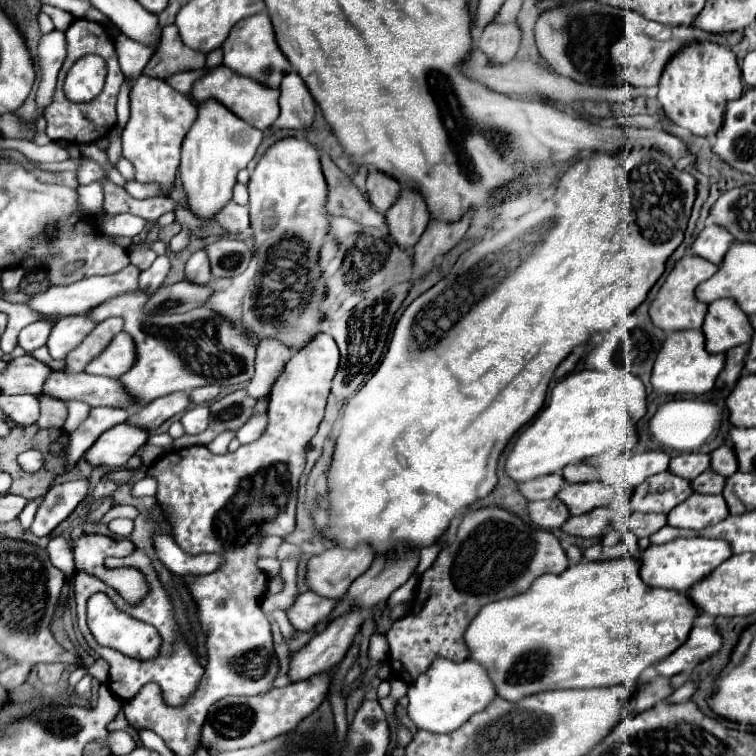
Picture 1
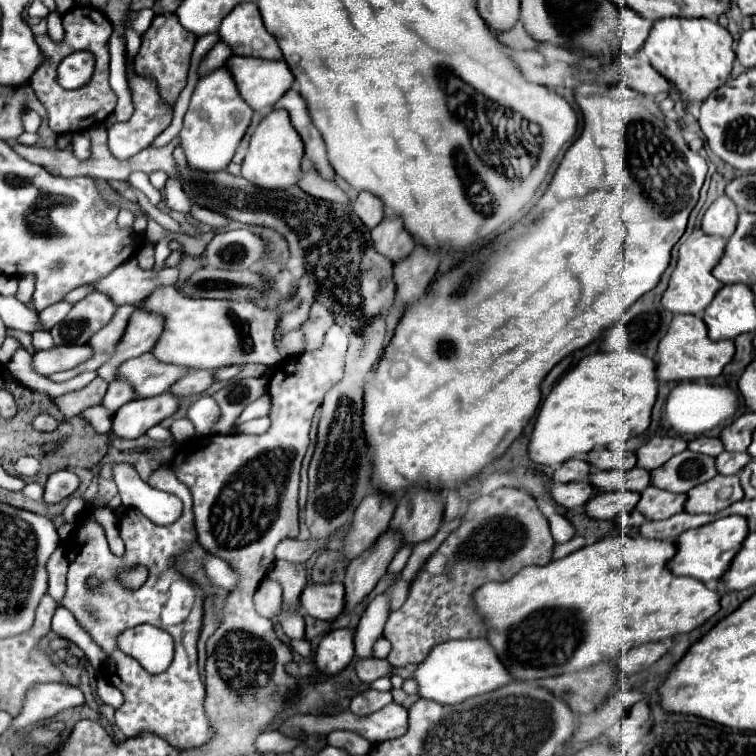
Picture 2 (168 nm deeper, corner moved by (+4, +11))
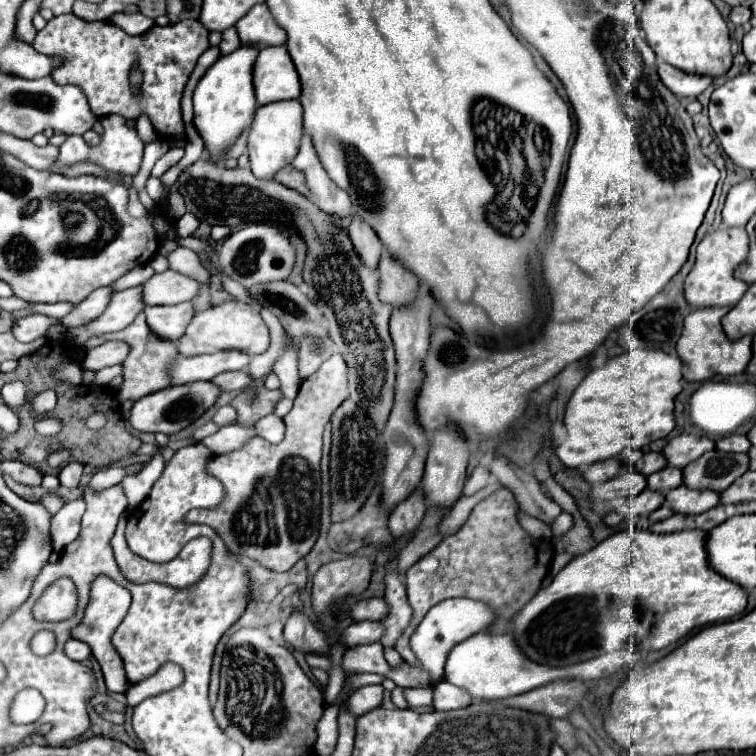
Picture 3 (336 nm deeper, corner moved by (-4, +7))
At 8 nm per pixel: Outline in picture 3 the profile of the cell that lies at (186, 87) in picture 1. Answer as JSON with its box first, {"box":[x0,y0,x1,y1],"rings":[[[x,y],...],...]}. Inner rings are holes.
{"box":[220,26,240,54],"rings":[[[232,26],[232,28],[228,28],[228,30],[224,30],[224,32],[222,32],[220,50],[222,50],[222,54],[230,54],[230,52],[232,52],[232,50],[236,50],[236,48],[240,48],[240,38],[238,38],[236,28]]]}

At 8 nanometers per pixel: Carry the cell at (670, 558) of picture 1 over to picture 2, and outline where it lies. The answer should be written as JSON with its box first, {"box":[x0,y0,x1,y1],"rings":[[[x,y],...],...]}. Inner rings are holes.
{"box":[668,516,748,584],"rings":[[[728,516],[706,526],[686,530],[674,540],[676,554],[672,560],[668,560],[668,568],[676,576],[692,576],[706,584],[718,582],[720,576],[728,570],[736,552],[740,550],[746,534],[748,534],[748,522],[742,516]]]}

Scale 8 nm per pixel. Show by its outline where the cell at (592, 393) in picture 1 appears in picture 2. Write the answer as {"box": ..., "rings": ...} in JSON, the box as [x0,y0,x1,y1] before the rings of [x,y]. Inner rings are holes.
{"box":[528,352,658,466],"rings":[[[598,352],[582,358],[576,368],[566,372],[558,384],[552,388],[552,392],[546,396],[534,430],[530,434],[528,442],[528,456],[536,464],[546,464],[546,466],[560,466],[562,462],[590,452],[594,446],[604,446],[610,442],[626,442],[632,436],[638,436],[644,432],[650,424],[650,410],[656,402],[656,392],[658,392],[658,382],[656,382],[656,372],[654,372],[654,360],[632,352]]]}

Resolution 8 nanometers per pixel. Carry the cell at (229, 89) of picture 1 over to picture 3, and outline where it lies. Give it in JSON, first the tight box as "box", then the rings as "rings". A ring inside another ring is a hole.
{"box":[254,46,300,106],"rings":[[[286,46],[260,50],[254,64],[254,88],[260,106],[300,96],[298,72]]]}

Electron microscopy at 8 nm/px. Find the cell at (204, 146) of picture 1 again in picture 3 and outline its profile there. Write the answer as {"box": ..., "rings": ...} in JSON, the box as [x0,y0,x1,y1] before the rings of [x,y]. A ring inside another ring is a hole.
{"box":[192,46,258,160],"rings":[[[240,46],[232,54],[220,56],[200,78],[194,88],[192,102],[194,102],[194,124],[206,144],[206,152],[210,160],[220,158],[238,138],[238,134],[250,126],[254,110],[256,110],[256,96],[252,84],[252,68],[256,62],[258,50],[252,46]]]}

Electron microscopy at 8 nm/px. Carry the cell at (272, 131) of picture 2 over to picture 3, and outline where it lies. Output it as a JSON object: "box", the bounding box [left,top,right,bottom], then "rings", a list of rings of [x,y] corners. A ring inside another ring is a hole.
{"box":[248,100,302,178],"rings":[[[280,100],[276,104],[258,106],[248,134],[252,174],[256,178],[272,178],[280,168],[290,164],[292,156],[296,156],[300,138],[302,138],[302,106],[298,100]]]}

